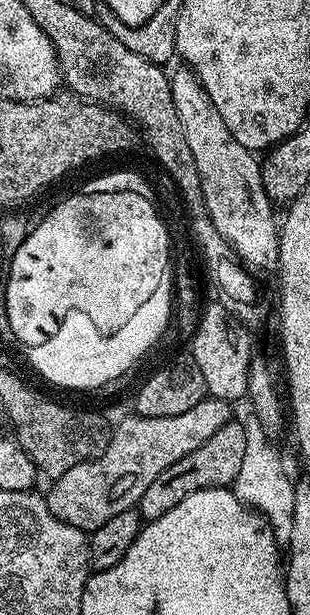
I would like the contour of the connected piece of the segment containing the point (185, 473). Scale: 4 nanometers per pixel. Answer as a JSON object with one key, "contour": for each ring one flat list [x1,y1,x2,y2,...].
{"contour":[[238,421,221,425,221,429,217,429,217,433,209,437,209,441,205,441,205,445,193,449,193,453,181,457,181,461,169,465,169,469,165,469,161,477,157,477,157,481,153,481,153,485,149,485,149,489,145,489,145,493,139,499,137,510,140,516,150,521,173,509,177,501,185,501,189,493,197,493,210,487,230,488,241,472,241,461,245,456,246,431,247,427]]}

